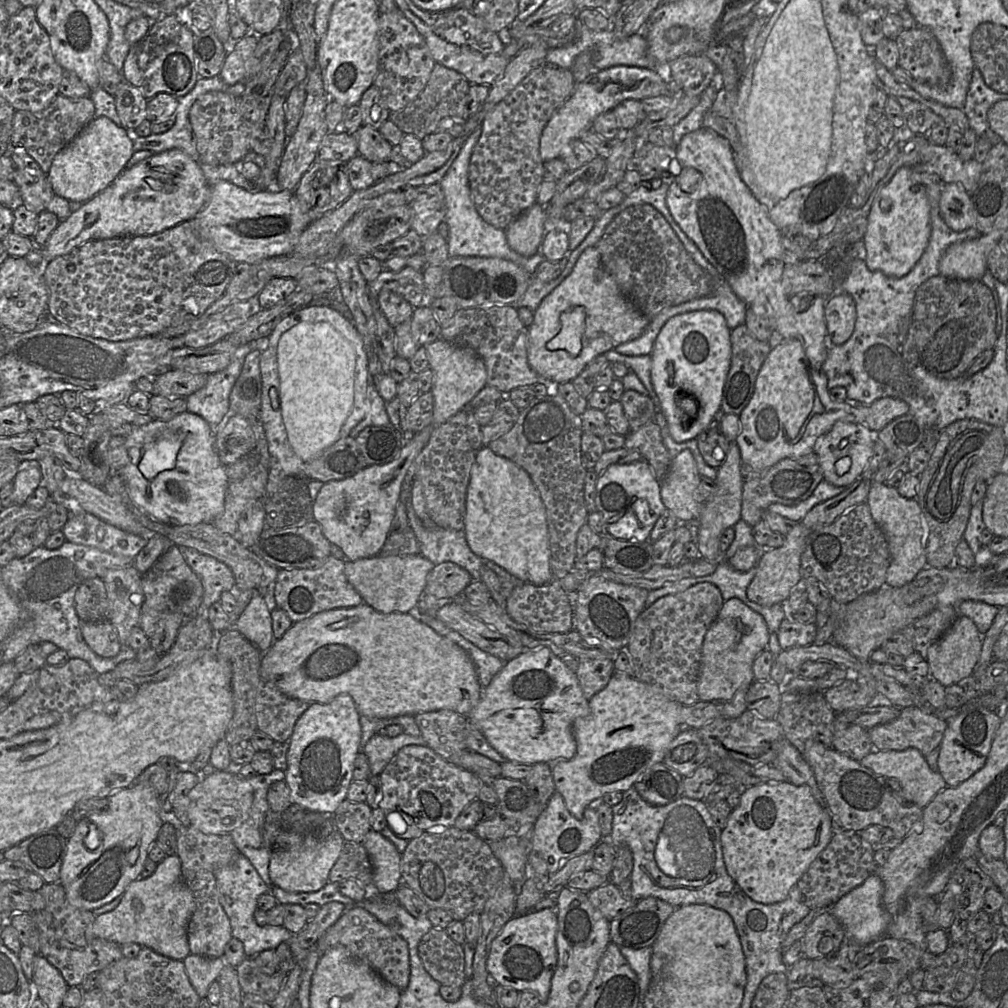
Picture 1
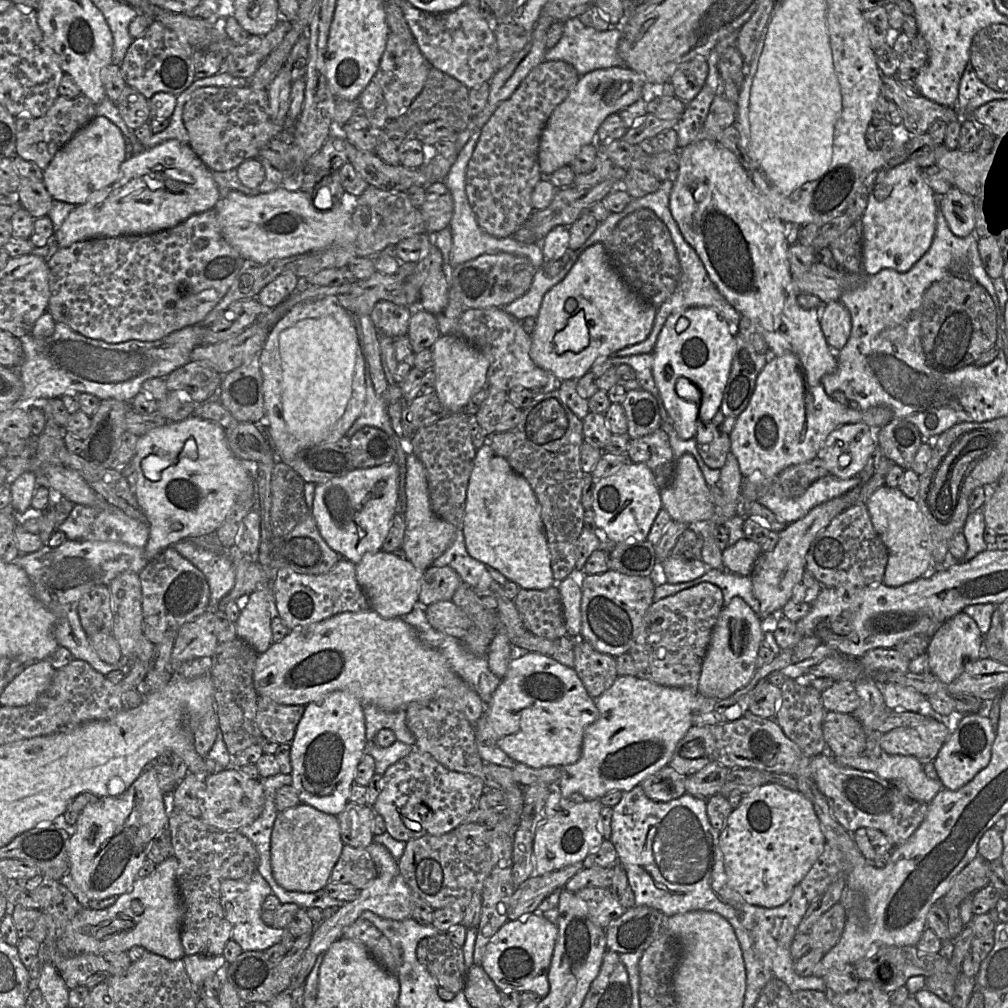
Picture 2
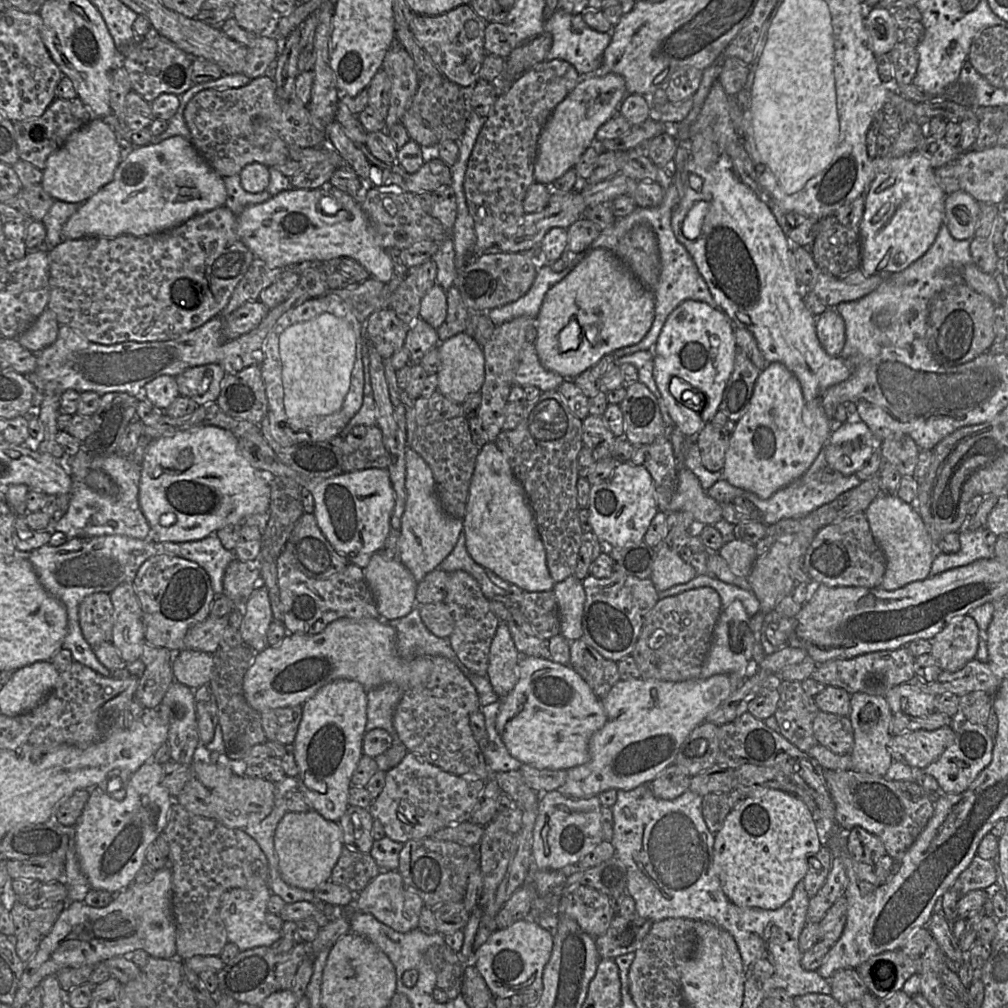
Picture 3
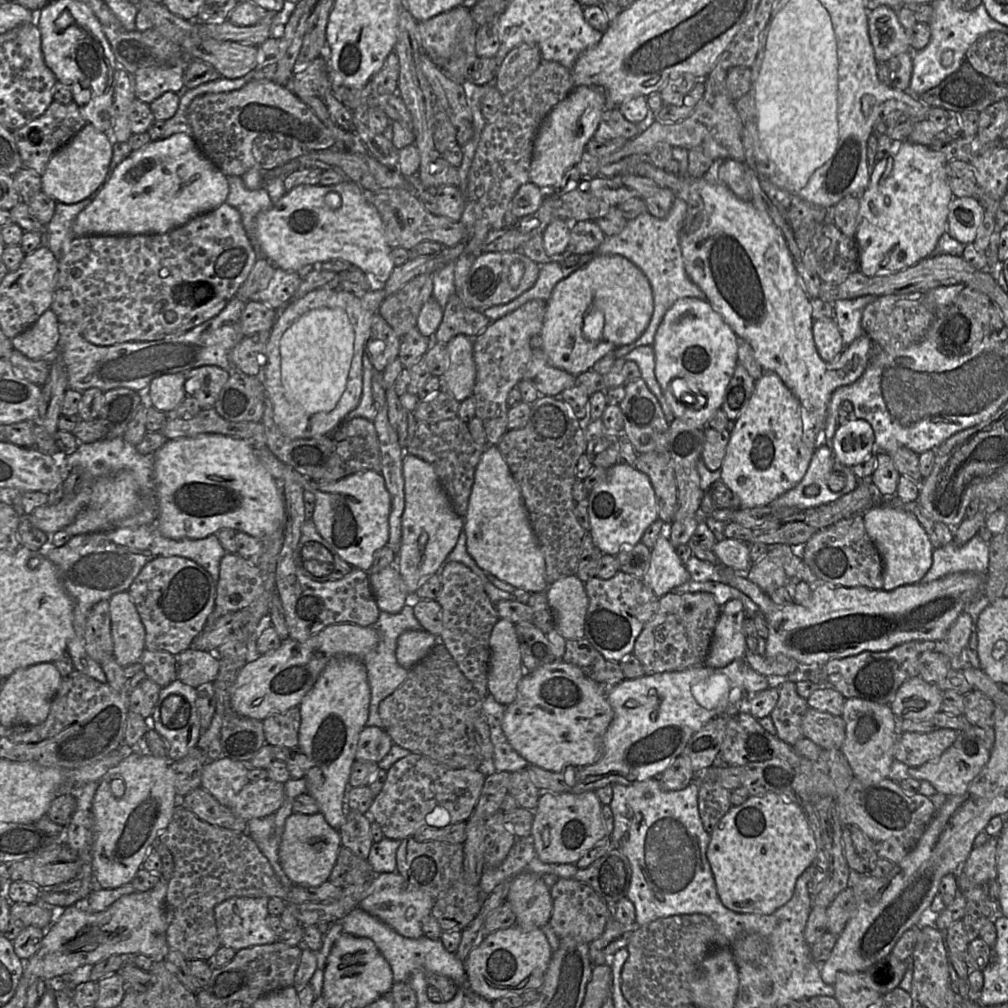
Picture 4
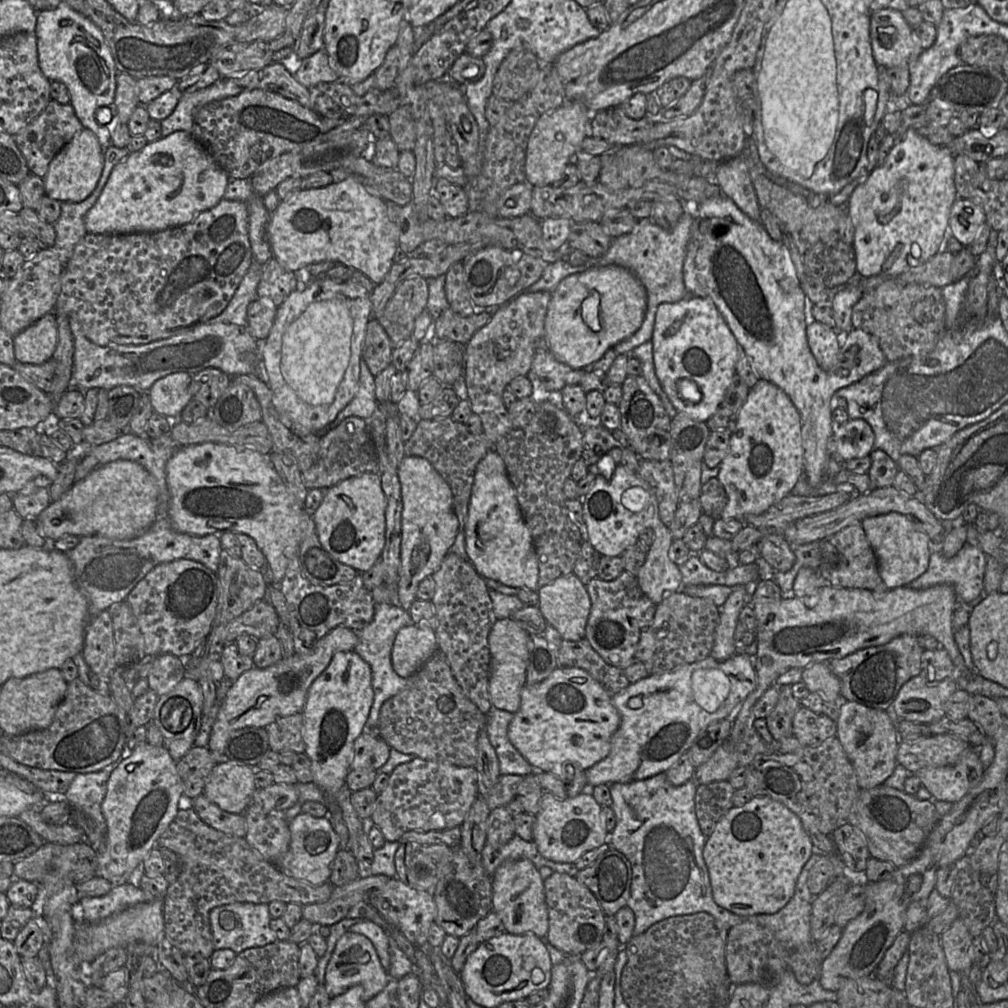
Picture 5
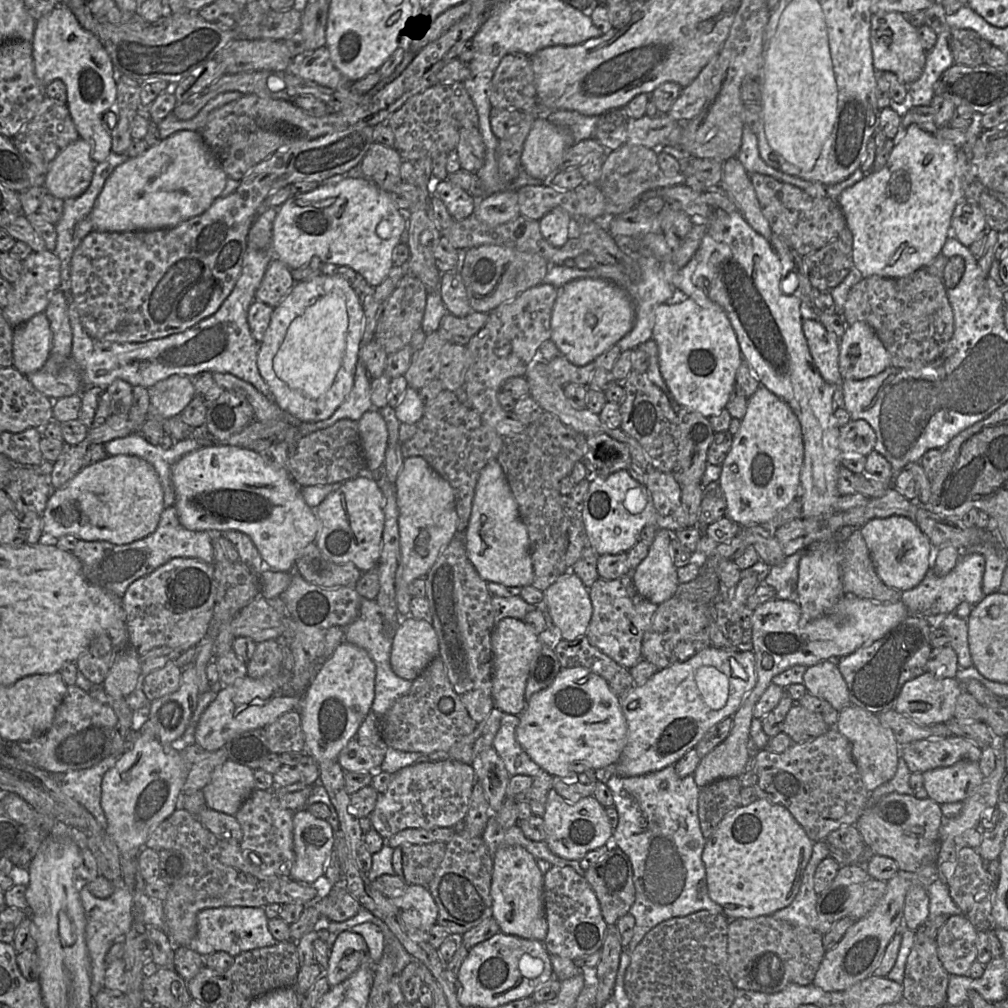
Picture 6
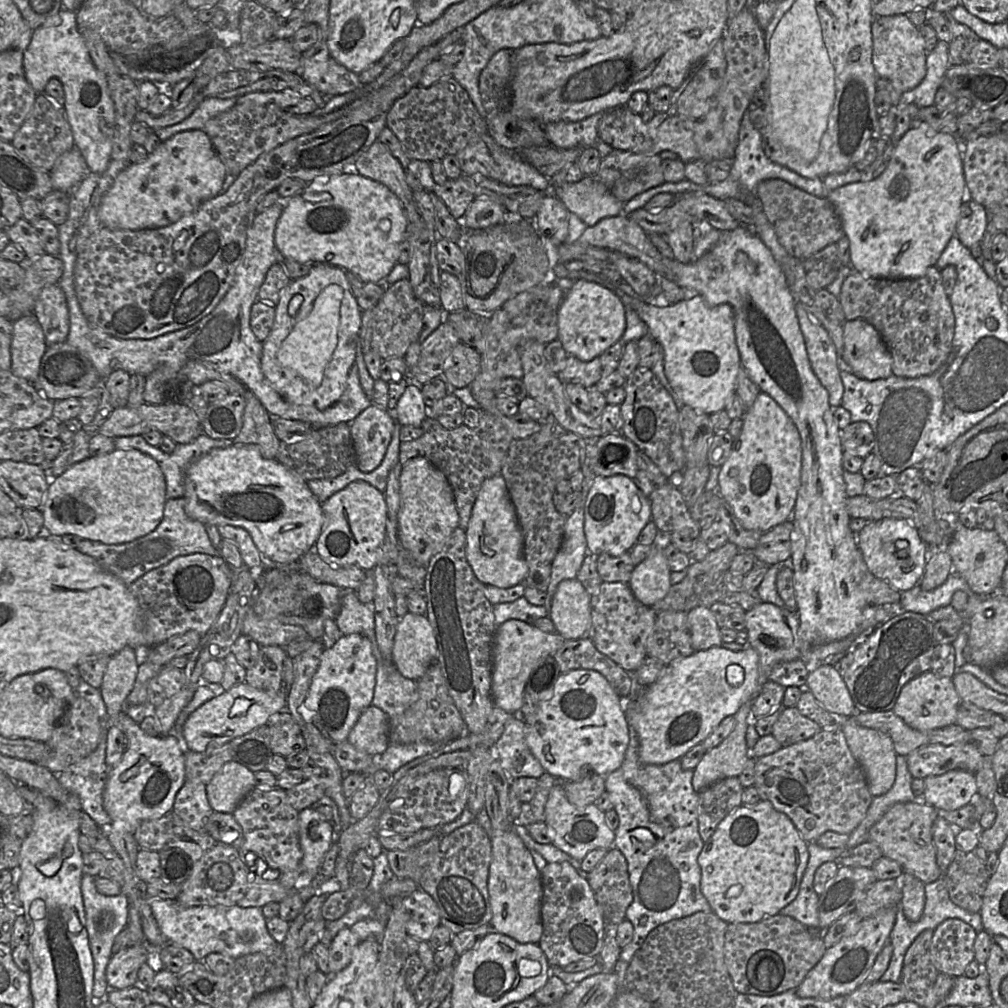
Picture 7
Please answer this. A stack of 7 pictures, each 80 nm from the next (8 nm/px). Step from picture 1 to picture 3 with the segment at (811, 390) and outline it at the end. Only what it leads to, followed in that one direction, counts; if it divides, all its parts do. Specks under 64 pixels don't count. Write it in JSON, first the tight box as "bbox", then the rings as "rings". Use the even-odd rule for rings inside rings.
{"bbox":[722,362,835,499],"rings":[[[771,362],[760,372],[748,409],[731,433],[722,479],[768,499],[809,469],[835,424],[827,417],[821,399],[807,402],[797,377],[784,364]]]}

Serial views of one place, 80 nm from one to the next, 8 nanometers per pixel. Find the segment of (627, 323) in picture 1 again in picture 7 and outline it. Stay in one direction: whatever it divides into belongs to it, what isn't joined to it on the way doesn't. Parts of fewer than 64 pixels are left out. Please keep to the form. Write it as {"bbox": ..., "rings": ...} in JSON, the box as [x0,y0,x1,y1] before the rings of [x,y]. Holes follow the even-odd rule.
{"bbox":[558,278,626,361],"rings":[[[560,278],[559,286],[563,289],[563,300],[558,309],[558,340],[568,354],[581,361],[590,361],[622,338],[626,310],[615,292],[583,278]]]}

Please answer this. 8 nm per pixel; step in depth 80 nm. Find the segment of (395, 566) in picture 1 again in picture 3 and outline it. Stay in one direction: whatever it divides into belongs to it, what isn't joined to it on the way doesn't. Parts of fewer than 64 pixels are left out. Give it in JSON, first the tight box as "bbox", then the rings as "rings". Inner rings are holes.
{"bbox":[363,553,418,619],"rings":[[[374,553],[363,574],[374,597],[380,619],[406,616],[417,603],[418,583],[398,559],[387,560]]]}

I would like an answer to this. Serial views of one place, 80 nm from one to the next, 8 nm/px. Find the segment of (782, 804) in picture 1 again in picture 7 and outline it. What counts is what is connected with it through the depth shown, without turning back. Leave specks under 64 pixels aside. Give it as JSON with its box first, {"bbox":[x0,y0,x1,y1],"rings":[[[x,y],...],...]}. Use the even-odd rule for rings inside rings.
{"bbox":[698,801,809,923],"rings":[[[770,801],[741,805],[729,813],[704,843],[698,856],[700,889],[711,910],[726,923],[754,923],[778,914],[797,896],[809,860],[808,843],[791,819],[777,811]]]}

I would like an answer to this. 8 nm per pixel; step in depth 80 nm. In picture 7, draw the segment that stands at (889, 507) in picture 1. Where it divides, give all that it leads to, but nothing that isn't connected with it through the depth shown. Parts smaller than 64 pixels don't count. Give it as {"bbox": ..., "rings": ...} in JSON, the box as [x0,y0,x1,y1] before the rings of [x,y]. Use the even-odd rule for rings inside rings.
{"bbox":[857,519,927,592],"rings":[[[905,519],[868,521],[857,534],[857,546],[869,572],[899,592],[908,591],[918,585],[924,575],[927,545],[915,526]]]}

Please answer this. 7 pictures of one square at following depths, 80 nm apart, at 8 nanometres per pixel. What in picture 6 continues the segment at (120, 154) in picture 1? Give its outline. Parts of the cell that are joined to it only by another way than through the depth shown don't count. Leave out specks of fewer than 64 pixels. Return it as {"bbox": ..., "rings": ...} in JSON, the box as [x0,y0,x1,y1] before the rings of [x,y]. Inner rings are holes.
{"bbox":[43,137,97,200],"rings":[[[80,137],[62,150],[51,162],[44,176],[43,186],[46,193],[50,193],[62,200],[78,197],[83,194],[91,183],[97,164],[92,160],[90,151],[88,142]]]}

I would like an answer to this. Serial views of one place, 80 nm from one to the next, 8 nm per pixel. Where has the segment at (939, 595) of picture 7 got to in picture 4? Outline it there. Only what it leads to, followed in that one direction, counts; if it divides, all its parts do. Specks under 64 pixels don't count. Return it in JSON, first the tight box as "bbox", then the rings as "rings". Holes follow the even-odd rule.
{"bbox":[920,534,989,584],"rings":[[[978,534],[964,545],[950,542],[934,548],[932,565],[920,584],[928,584],[946,575],[971,572],[984,577],[989,564],[989,545]]]}

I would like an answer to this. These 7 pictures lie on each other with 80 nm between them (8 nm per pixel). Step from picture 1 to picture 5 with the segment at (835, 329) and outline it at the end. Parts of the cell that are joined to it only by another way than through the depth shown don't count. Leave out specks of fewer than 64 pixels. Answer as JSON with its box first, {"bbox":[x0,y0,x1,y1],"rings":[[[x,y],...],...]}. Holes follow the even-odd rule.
{"bbox":[806,320,840,371],"rings":[[[813,320],[807,324],[806,335],[811,352],[818,365],[824,371],[833,370],[840,350],[838,331]]]}

